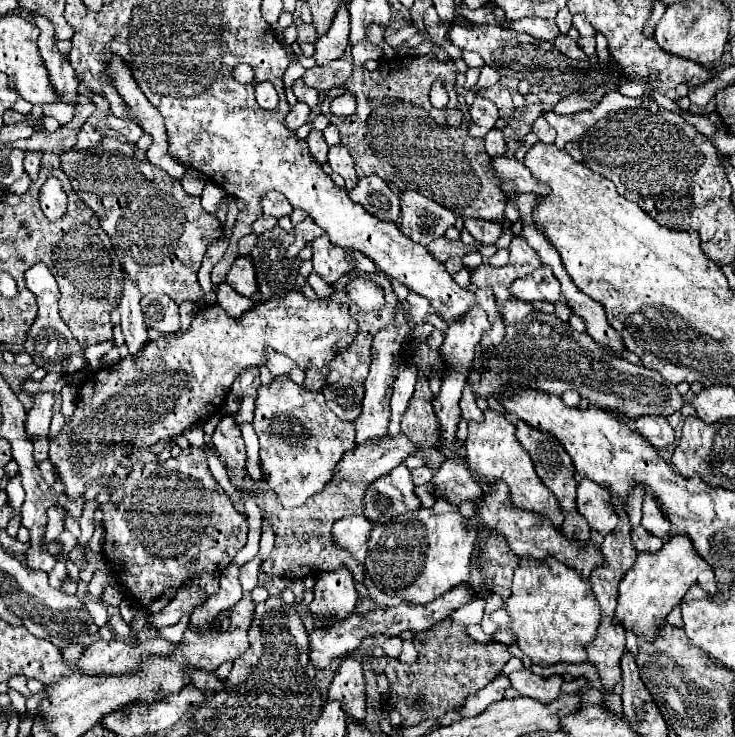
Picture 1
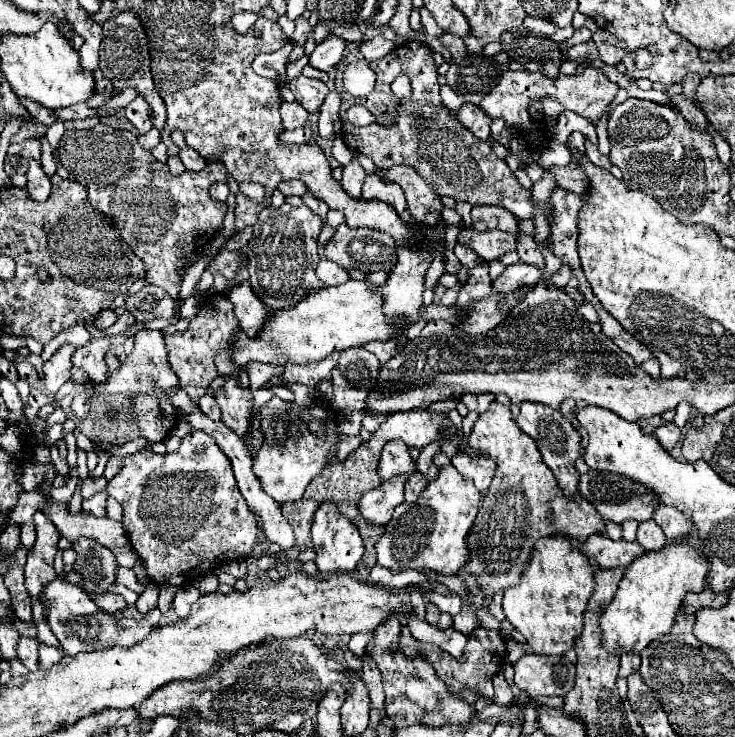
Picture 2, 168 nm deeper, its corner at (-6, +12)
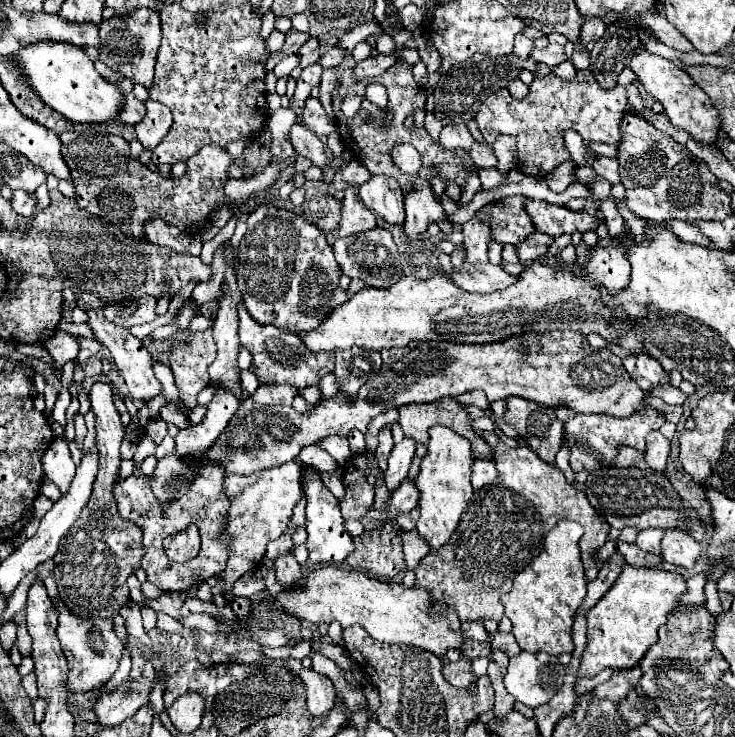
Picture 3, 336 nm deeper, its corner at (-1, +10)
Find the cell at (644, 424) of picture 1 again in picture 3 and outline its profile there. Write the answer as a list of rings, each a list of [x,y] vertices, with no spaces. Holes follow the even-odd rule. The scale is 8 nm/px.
[[[651,432],[647,434],[647,464],[651,470],[655,472],[663,472],[665,464],[667,464],[667,456],[669,456],[669,440],[659,432]]]

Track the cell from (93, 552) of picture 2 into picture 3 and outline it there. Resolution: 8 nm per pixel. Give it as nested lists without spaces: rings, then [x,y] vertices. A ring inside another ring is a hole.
[[[95,382],[89,390],[91,410],[95,414],[95,430],[97,430],[97,446],[99,446],[99,474],[93,486],[93,494],[75,526],[67,532],[67,538],[59,542],[59,550],[53,556],[55,560],[55,580],[59,586],[59,596],[77,616],[101,616],[113,618],[119,608],[129,602],[127,576],[141,566],[143,546],[141,546],[141,530],[123,520],[117,512],[113,500],[113,484],[117,480],[121,454],[119,446],[125,436],[121,416],[113,404],[113,392],[107,382]]]

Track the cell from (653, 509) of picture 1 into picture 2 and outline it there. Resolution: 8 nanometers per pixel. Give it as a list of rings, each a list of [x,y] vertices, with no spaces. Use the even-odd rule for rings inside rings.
[[[660,506],[654,514],[654,520],[658,526],[662,526],[668,540],[690,536],[694,530],[692,522],[678,508],[672,508],[672,506]]]

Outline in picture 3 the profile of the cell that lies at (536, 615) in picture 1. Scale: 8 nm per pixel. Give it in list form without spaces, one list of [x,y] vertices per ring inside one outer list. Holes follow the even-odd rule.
[[[571,520],[559,522],[545,538],[545,546],[541,554],[531,560],[531,564],[519,572],[513,580],[513,588],[509,594],[501,598],[505,606],[505,616],[513,622],[513,636],[517,638],[521,650],[525,652],[547,652],[547,654],[563,654],[563,652],[573,652],[573,642],[571,642],[571,626],[573,626],[573,616],[577,608],[581,606],[585,598],[585,588],[587,580],[583,574],[583,564],[581,564],[581,554],[579,554],[579,538],[583,536],[583,526]]]

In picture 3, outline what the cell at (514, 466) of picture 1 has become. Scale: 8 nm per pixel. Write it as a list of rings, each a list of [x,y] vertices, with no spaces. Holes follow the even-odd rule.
[[[481,432],[481,438],[493,448],[499,474],[491,486],[473,496],[447,544],[439,552],[431,550],[415,570],[415,586],[431,590],[433,600],[443,600],[455,608],[461,622],[499,622],[503,618],[501,596],[511,590],[513,578],[541,552],[547,532],[563,518],[575,520],[585,528],[579,548],[585,577],[592,582],[599,572],[593,555],[607,542],[609,530],[609,524],[595,512],[587,496],[567,484],[565,476],[543,462],[531,448],[507,446],[493,432]]]

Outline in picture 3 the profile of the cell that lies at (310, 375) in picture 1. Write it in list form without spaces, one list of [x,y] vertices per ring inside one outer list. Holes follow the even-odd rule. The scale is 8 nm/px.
[[[243,300],[239,304],[239,340],[241,346],[245,346],[253,354],[253,372],[261,384],[289,384],[295,388],[315,386],[325,374],[333,372],[335,366],[335,352],[309,352],[303,342],[291,334],[289,330],[279,330],[277,326],[263,326],[259,322],[253,322],[253,318],[247,314],[247,308],[243,306]]]

